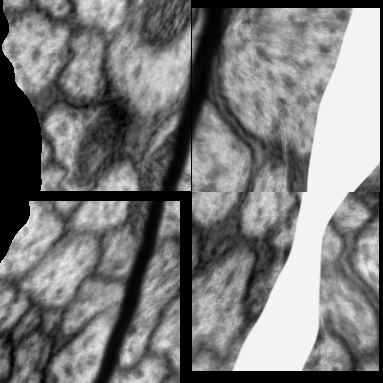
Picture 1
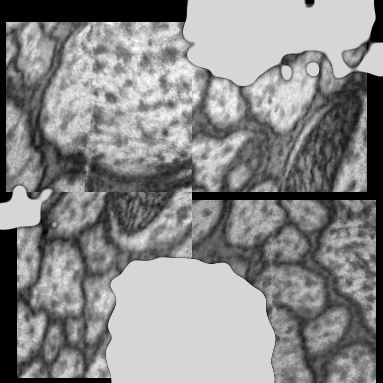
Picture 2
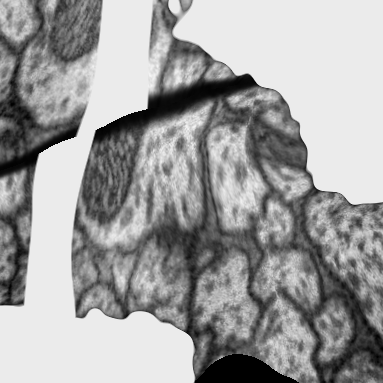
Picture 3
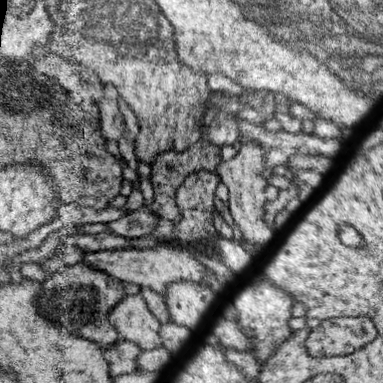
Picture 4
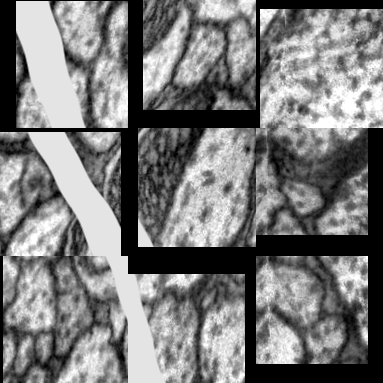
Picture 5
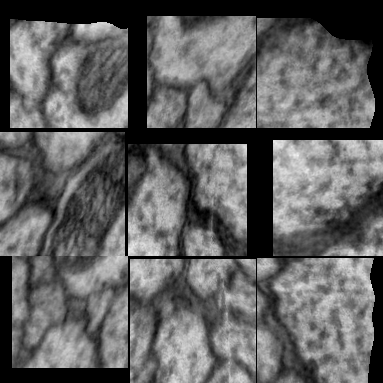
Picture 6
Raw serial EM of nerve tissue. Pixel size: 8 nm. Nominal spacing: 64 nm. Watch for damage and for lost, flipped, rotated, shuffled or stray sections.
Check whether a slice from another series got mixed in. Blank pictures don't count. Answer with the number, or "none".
4

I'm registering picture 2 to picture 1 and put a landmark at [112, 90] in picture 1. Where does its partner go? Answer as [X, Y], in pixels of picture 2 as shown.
[252, 106]

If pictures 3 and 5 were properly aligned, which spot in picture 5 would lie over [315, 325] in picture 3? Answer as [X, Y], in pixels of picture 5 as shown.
[305, 333]

